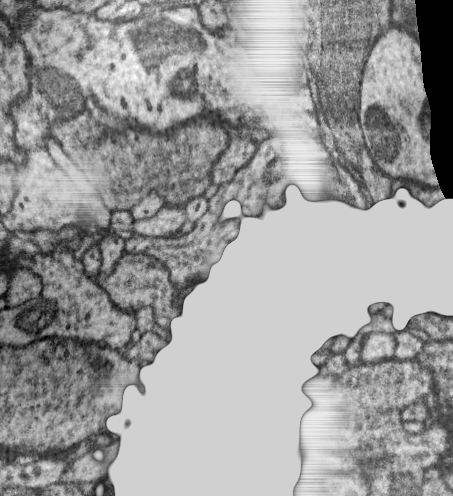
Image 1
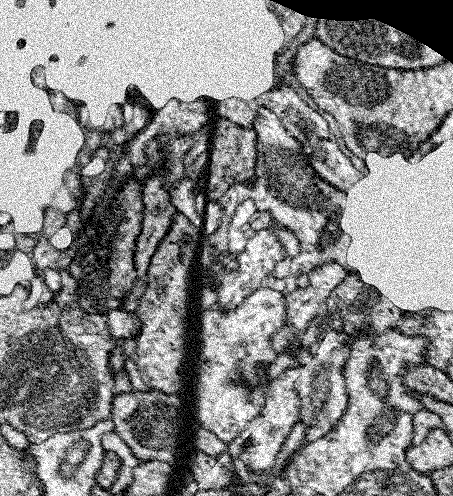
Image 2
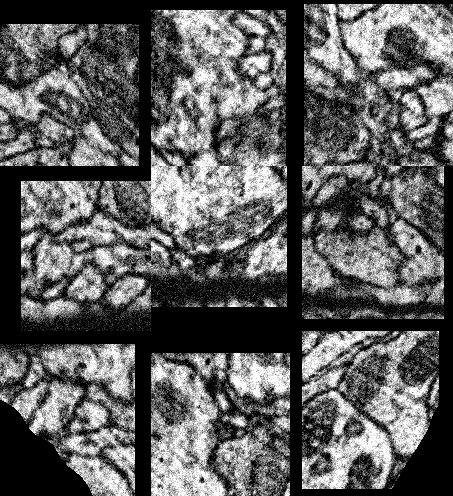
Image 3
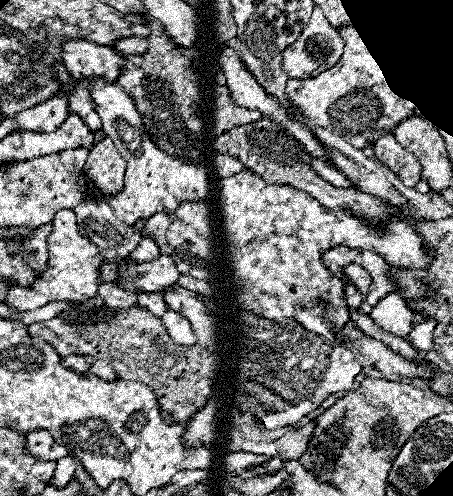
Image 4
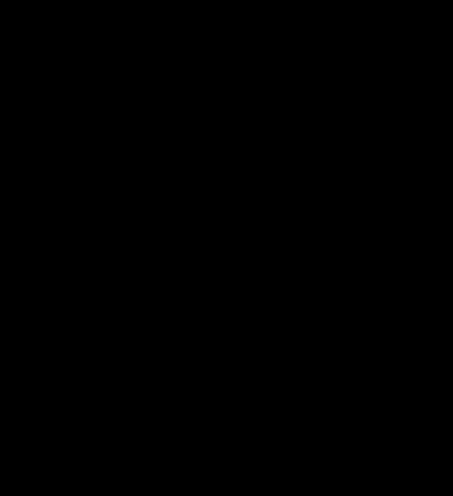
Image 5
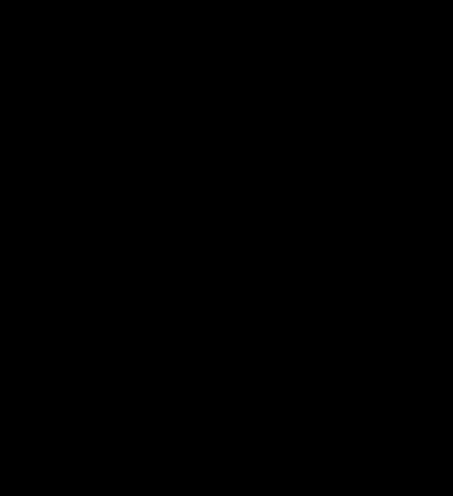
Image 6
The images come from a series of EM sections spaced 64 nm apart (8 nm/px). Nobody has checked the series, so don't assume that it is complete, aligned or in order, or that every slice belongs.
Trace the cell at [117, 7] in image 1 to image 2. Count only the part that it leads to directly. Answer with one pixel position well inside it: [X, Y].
[436, 451]

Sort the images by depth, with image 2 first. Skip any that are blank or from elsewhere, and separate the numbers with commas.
2, 3, 4, 1

